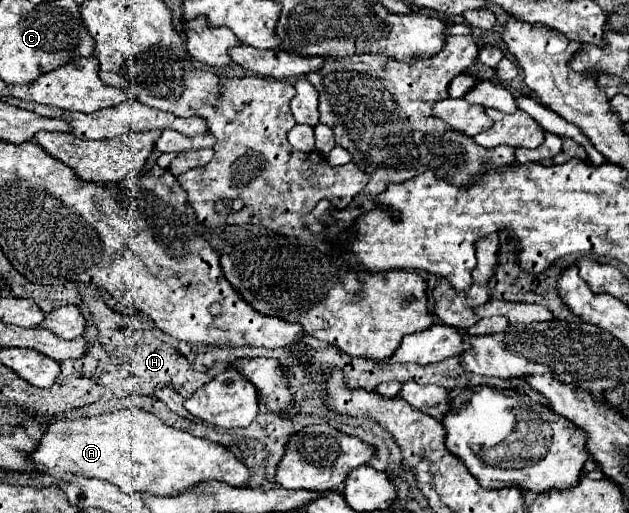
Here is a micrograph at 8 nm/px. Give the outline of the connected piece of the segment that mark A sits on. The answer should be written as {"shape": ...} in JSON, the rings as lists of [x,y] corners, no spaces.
{"shape":[[[121,409],[121,411],[115,411],[115,413],[105,413],[105,415],[99,415],[99,417],[81,417],[81,419],[53,419],[41,439],[41,445],[31,453],[31,459],[39,465],[39,469],[51,477],[59,477],[59,479],[71,479],[69,475],[77,475],[77,477],[97,477],[97,479],[103,479],[103,481],[109,481],[109,483],[115,483],[117,487],[121,487],[123,493],[151,493],[151,495],[157,495],[157,497],[173,497],[173,495],[181,495],[193,487],[197,487],[199,483],[203,481],[223,481],[231,487],[247,487],[249,485],[249,467],[237,459],[227,447],[223,445],[217,445],[213,441],[207,441],[207,439],[199,439],[199,437],[193,437],[185,431],[179,431],[175,427],[169,427],[165,425],[161,419],[157,419],[153,413],[147,413],[147,411],[141,411],[141,409]]]}

